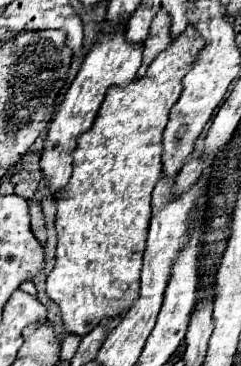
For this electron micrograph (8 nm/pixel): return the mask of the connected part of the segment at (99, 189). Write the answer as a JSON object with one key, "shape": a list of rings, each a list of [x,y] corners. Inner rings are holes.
{"shape":[[[188,25],[186,31],[170,41],[166,51],[158,53],[144,77],[134,79],[124,87],[112,85],[98,109],[94,125],[78,135],[78,145],[72,153],[72,177],[56,195],[56,265],[46,279],[46,293],[60,305],[68,333],[82,337],[100,321],[124,313],[132,301],[138,299],[142,251],[146,247],[148,223],[152,217],[150,195],[162,171],[162,133],[168,123],[168,113],[182,93],[182,77],[202,45],[204,39],[192,25]]]}

